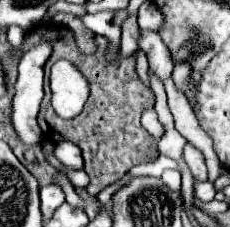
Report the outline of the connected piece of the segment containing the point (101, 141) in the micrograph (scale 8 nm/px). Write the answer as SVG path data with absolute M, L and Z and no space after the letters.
M47 23L47 27L43 27L43 29L45 31L39 31L39 27L37 27L31 33L31 37L25 39L21 51L25 51L27 47L33 47L35 43L39 43L39 39L51 41L53 51L44 68L45 79L49 79L51 67L57 59L69 59L89 79L91 95L85 103L85 109L73 121L65 121L53 113L53 107L47 97L47 95L51 95L49 81L45 81L45 97L43 97L37 121L44 132L43 136L51 142L71 141L83 151L85 173L91 179L87 193L95 197L105 187L117 183L131 167L141 165L141 163L151 163L157 159L157 147L155 147L157 143L147 133L147 129L141 127L141 115L145 109L155 105L155 93L139 79L139 75L135 71L135 55L131 55L127 59L115 57L111 63L105 61L105 53L109 47L109 41L105 37L96 35L95 41L99 45L99 49L95 55L85 57L79 53L79 49L73 41L73 33L67 27L57 27L55 23Z

